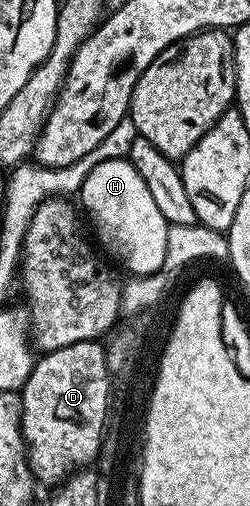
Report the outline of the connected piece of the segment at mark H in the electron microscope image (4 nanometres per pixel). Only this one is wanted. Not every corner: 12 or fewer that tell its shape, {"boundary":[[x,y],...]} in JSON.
{"boundary":[[129,160],[99,163],[80,208],[96,244],[138,278],[171,225]]}

